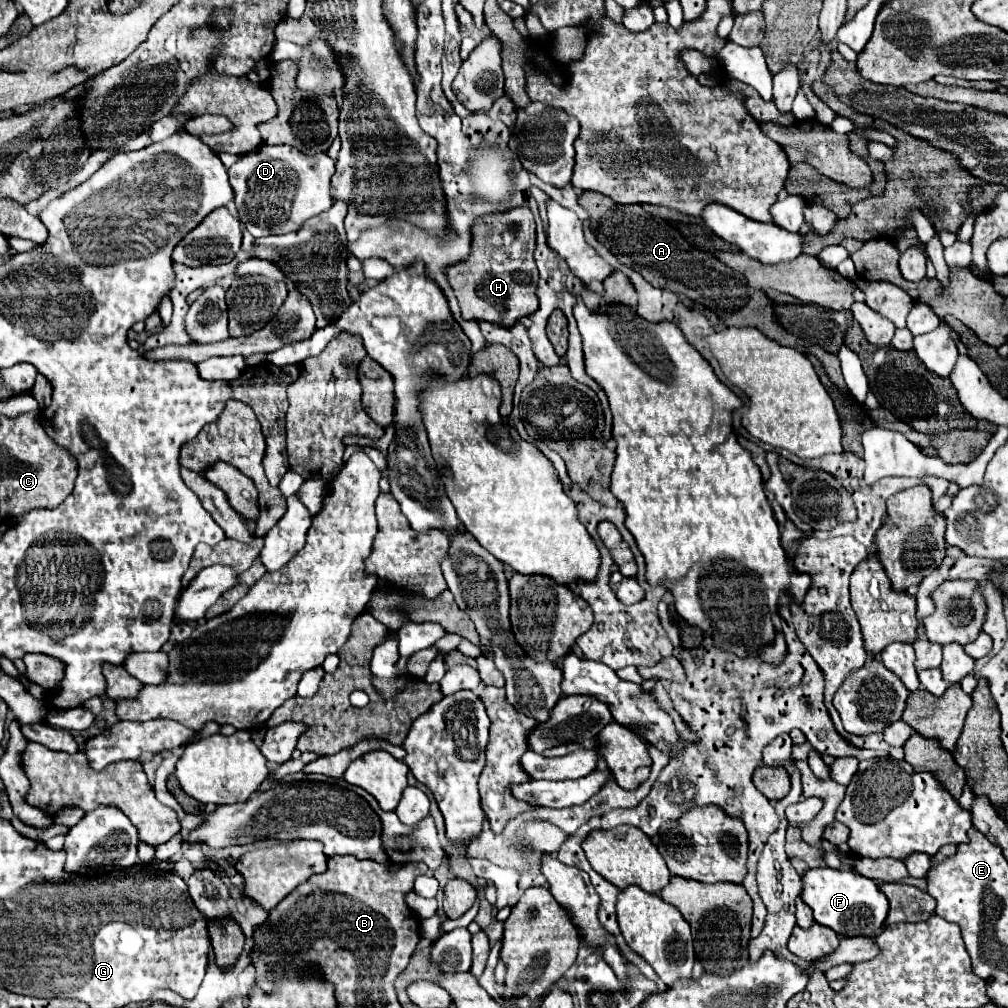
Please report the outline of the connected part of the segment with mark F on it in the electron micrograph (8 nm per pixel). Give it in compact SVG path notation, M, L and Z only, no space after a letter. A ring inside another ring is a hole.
M819 867L803 873L803 903L807 903L819 925L833 929L843 937L873 937L883 929L887 917L887 897L879 891L875 881L853 871Z

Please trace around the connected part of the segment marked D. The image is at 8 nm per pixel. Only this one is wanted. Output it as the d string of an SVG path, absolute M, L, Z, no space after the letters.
M261 145L229 167L239 219L253 237L285 235L333 205L331 177L335 161L325 153L305 155L289 145Z

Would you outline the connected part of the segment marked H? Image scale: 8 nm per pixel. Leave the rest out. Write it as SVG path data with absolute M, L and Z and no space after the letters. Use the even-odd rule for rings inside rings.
M513 207L503 213L489 213L475 219L471 227L469 257L463 263L451 265L447 271L447 281L459 301L461 317L511 327L517 319L535 313L539 309L539 299L533 283L537 283L539 273L533 251L535 219L529 207Z

